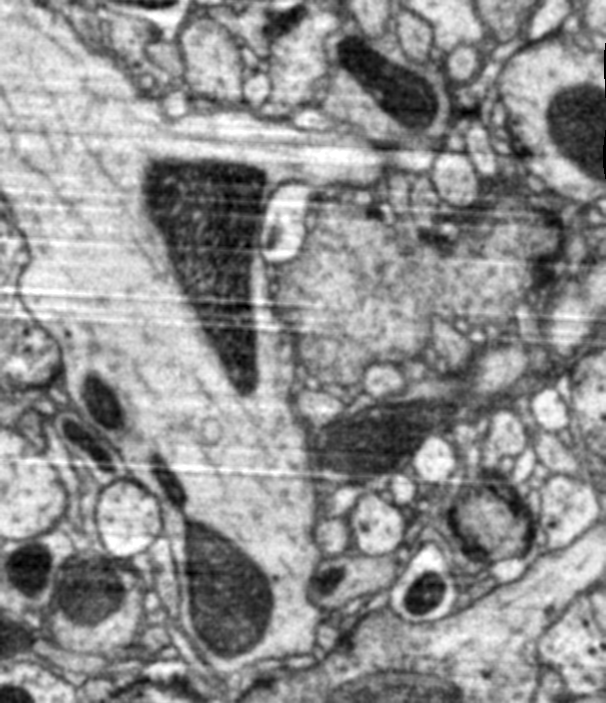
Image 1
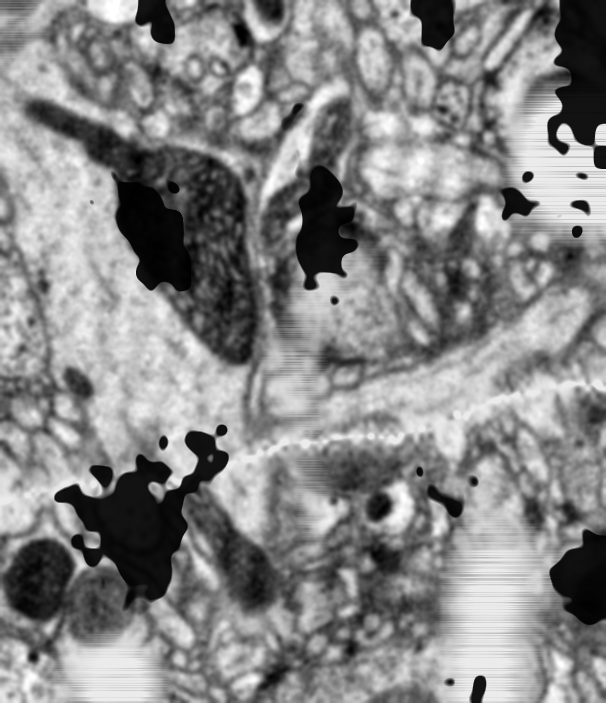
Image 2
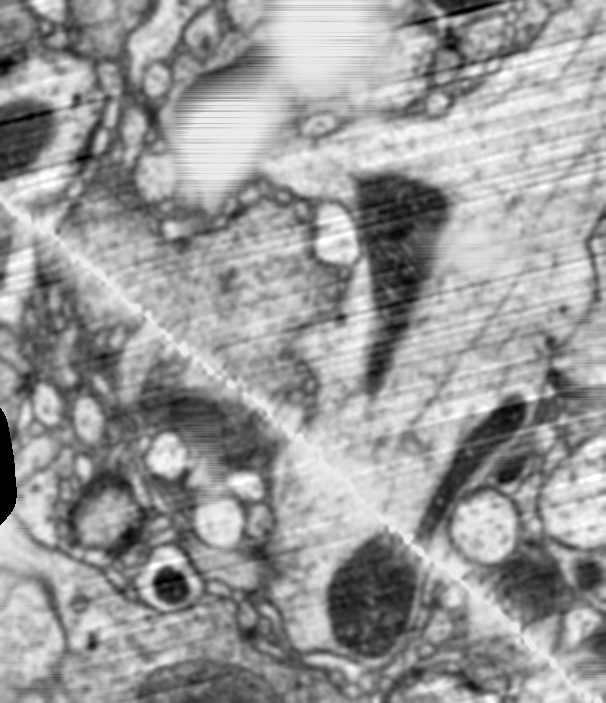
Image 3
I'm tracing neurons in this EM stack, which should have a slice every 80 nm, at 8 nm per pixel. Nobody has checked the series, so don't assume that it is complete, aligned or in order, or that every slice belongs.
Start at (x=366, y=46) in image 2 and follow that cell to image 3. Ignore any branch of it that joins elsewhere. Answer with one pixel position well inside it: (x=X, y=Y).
(x=247, y=4)

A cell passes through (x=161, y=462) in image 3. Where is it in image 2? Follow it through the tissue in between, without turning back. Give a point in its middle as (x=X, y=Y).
(x=450, y=437)

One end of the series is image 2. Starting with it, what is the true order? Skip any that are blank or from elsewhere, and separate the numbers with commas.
2, 1, 3

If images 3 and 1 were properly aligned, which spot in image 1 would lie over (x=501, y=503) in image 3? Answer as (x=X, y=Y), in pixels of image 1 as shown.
(x=113, y=496)

